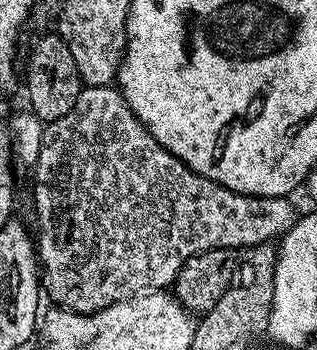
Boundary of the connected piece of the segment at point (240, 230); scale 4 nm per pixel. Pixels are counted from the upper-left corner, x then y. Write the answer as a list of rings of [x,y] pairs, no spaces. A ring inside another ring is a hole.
[[[115,86],[84,87],[80,96],[74,101],[70,113],[44,127],[44,136],[38,149],[38,157],[34,164],[36,180],[32,183],[32,199],[36,202],[36,219],[40,222],[40,239],[38,235],[38,267],[42,272],[42,291],[45,296],[53,299],[57,308],[88,315],[91,311],[101,311],[123,299],[135,295],[143,295],[146,291],[159,291],[175,284],[176,275],[182,265],[190,257],[203,251],[231,247],[243,249],[259,243],[279,240],[295,225],[298,211],[292,208],[292,199],[285,197],[260,197],[243,195],[230,187],[224,187],[215,179],[202,177],[200,172],[191,171],[178,157],[174,157],[152,135],[151,131],[138,121],[138,117],[130,109],[127,99],[120,94]]]

